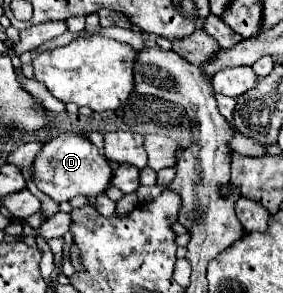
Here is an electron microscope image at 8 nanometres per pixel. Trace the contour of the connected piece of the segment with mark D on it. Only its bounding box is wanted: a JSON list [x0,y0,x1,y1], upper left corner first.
[33,134,111,202]

